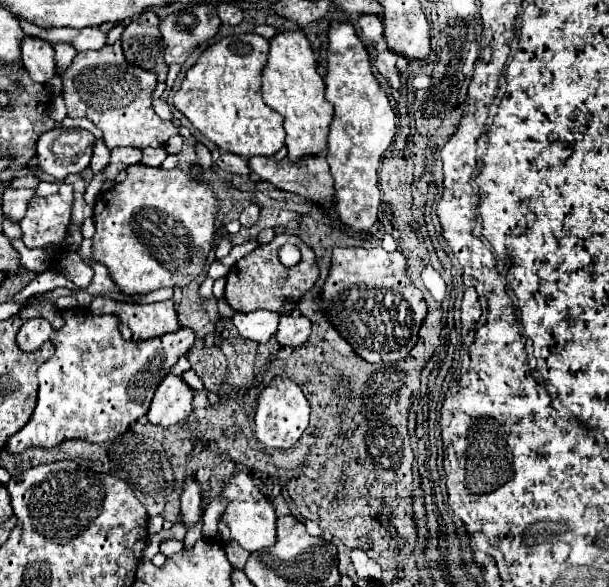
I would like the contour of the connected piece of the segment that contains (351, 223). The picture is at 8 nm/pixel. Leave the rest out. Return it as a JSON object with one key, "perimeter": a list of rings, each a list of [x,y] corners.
{"perimeter":[[[349,22],[333,24],[327,32],[327,40],[327,72],[323,76],[327,88],[325,98],[335,106],[327,148],[327,162],[331,166],[337,194],[333,212],[337,212],[341,222],[349,228],[369,230],[377,220],[377,210],[381,204],[377,170],[381,156],[397,132],[397,118],[387,94],[373,76],[367,46],[355,34],[355,28]]]}

